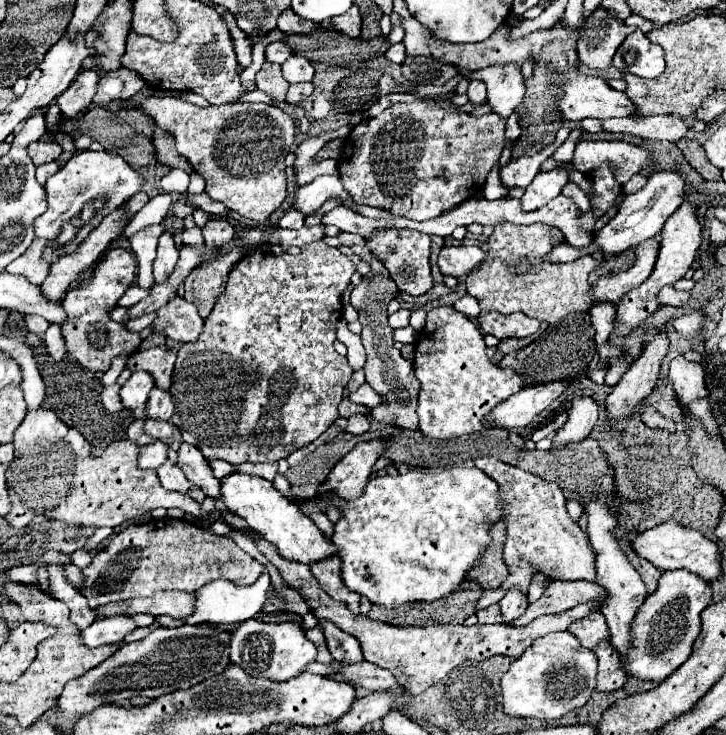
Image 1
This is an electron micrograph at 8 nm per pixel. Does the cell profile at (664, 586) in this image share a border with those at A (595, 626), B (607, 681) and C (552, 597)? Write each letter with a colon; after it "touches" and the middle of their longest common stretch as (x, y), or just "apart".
A: apart
B: touches (624, 670)
C: apart

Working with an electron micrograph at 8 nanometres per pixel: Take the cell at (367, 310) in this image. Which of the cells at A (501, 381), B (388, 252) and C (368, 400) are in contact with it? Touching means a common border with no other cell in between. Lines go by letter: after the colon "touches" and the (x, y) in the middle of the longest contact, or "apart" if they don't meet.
A: touches (417, 393)
B: touches (383, 264)
C: touches (374, 391)

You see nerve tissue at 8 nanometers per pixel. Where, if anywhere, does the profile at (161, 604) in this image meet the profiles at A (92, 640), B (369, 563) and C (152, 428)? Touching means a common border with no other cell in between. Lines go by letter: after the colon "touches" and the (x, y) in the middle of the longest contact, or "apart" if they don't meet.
A: touches (114, 615)
B: apart
C: apart

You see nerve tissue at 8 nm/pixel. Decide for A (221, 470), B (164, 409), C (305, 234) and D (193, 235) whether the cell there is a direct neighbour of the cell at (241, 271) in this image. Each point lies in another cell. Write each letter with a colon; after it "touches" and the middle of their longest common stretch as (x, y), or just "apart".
A: touches (221, 459)
B: touches (173, 404)
C: touches (310, 242)
D: apart

